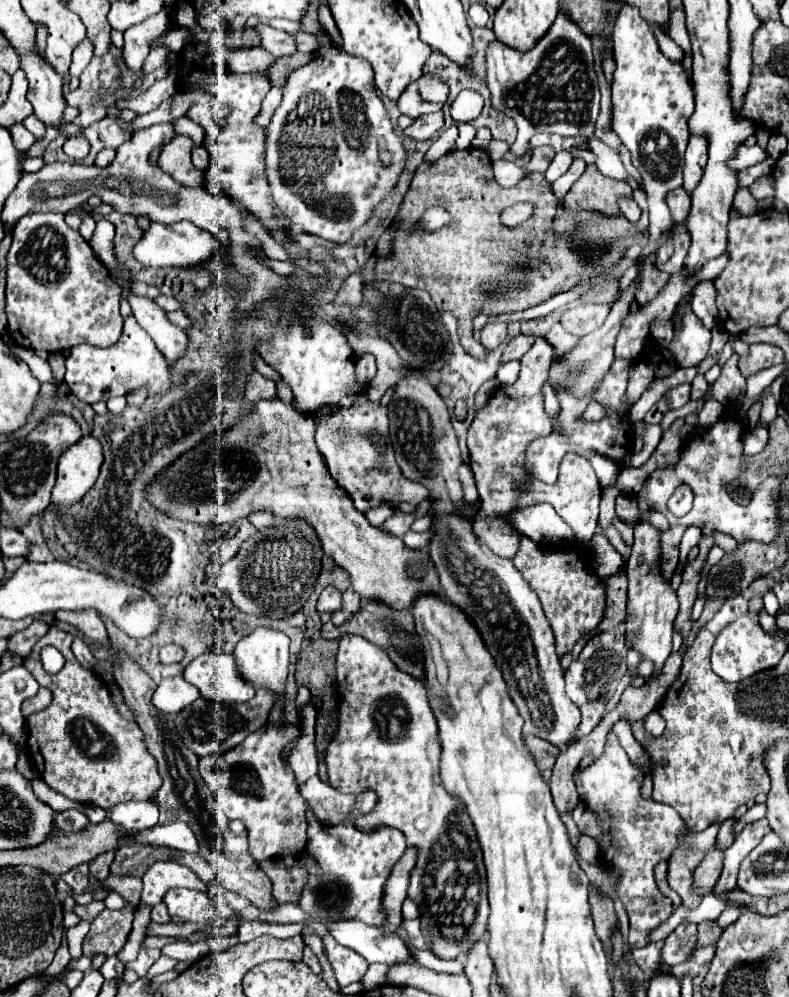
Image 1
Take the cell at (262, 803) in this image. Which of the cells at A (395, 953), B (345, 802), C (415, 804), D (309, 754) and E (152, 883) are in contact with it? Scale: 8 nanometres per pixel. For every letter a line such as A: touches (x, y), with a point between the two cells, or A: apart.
A: touches (354, 919)
B: touches (315, 816)
C: touches (380, 826)
D: touches (294, 776)
E: apart

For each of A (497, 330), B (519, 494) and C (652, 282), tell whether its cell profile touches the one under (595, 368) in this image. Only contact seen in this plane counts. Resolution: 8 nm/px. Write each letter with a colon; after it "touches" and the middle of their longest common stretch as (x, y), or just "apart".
A: apart
B: touches (548, 371)
C: touches (637, 286)

